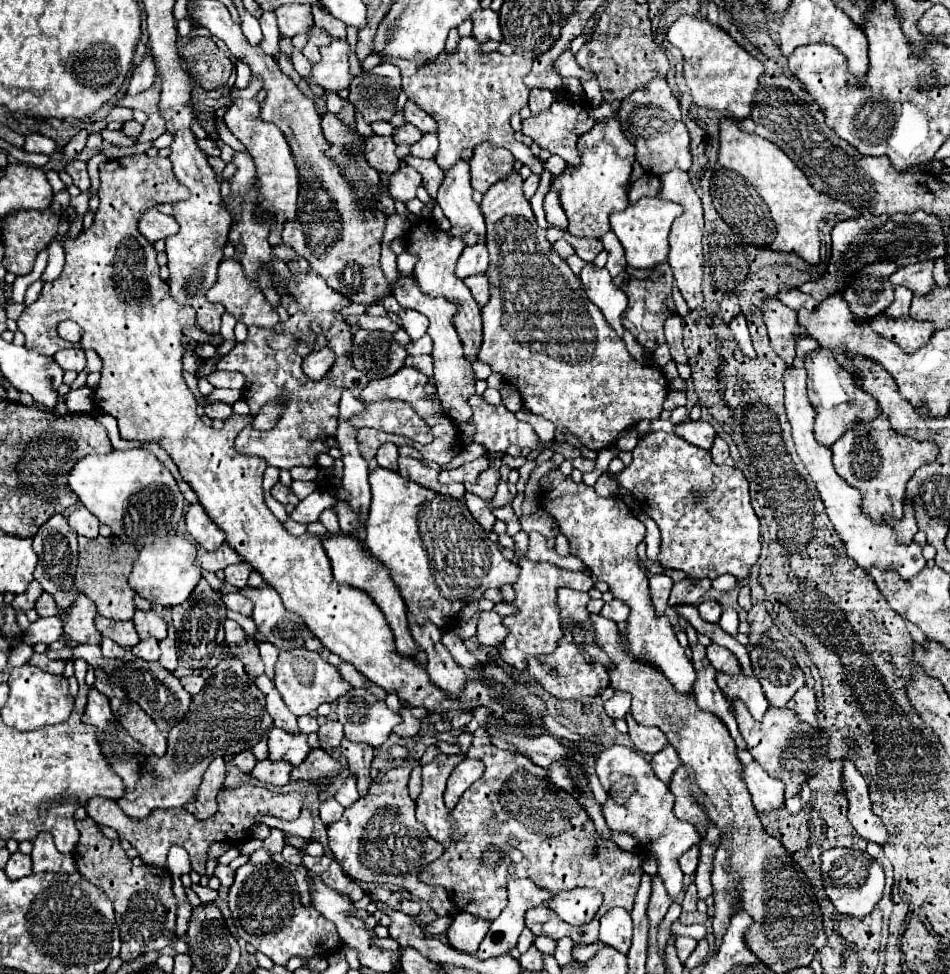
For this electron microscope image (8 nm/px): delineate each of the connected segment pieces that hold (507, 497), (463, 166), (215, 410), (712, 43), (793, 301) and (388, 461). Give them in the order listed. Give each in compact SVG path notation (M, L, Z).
M500 480L498 482L498 492L496 492L496 496L494 496L494 500L492 500L492 506L496 504L500 504L500 506L504 506L506 502L510 502L512 500L512 494L508 494L508 482L504 482L504 480Z
M458 162L444 174L442 186L436 196L436 204L442 208L444 216L452 226L468 226L480 240L486 236L486 222L480 206L472 200L470 186L470 166L466 162Z
M212 402L212 404L206 404L204 412L206 412L208 418L226 420L232 414L232 406L230 404L224 404L224 402Z
M680 16L668 28L668 42L684 56L684 78L692 102L706 110L726 110L738 122L750 118L752 102L758 90L758 78L764 66L758 58L740 48L724 30L700 16Z
M782 288L780 290L780 294L778 294L778 300L782 300L788 308L792 308L792 310L800 310L800 308L806 308L810 311L816 310L818 303L812 296L808 296L808 294L802 294L800 290L796 290L796 288L792 288L792 290L788 290L788 288Z
M384 444L378 448L376 460L382 468L388 470L398 470L398 446L396 444Z

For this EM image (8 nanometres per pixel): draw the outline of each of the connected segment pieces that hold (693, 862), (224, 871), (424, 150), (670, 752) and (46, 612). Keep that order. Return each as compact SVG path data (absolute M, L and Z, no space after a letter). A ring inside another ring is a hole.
M692 846L680 856L680 870L684 874L694 874L696 866L698 866L698 846Z
M218 864L216 866L216 870L214 870L214 874L220 878L220 884L224 886L224 888L228 888L228 886L232 886L232 878L234 878L234 872L226 866L226 864Z
M424 134L420 142L410 146L410 154L412 156L420 156L420 158L436 158L436 152L438 152L436 134Z
M668 744L668 746L664 746L664 750L656 752L656 756L652 756L650 764L652 764L654 774L656 774L662 782L668 784L668 780L670 780L672 774L674 774L674 770L680 766L680 758L678 758L676 750Z
M42 594L36 600L34 610L38 612L38 616L54 616L56 614L56 602L54 602L54 598L50 594Z

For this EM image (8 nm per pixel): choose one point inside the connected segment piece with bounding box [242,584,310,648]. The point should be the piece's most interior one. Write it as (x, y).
(286, 630)

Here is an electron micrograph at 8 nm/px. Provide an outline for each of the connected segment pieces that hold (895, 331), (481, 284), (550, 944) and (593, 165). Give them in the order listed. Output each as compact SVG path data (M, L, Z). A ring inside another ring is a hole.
M880 314L880 316L874 316L868 322L870 322L870 326L880 336L900 344L906 352L918 350L934 334L932 322L918 322L918 320L910 318L910 316L904 316L904 318L884 318L884 314Z
M476 274L476 276L468 276L464 280L464 284L470 288L474 300L478 302L478 306L486 306L488 298L490 298L490 284L486 274Z
M539 936L535 938L534 945L544 954L554 955L557 942L546 936Z
M618 114L608 120L596 122L577 144L582 162L578 166L568 166L560 176L552 180L554 188L560 194L560 204L568 216L568 232L574 236L590 236L602 238L608 230L608 216L612 212L620 212L628 206L628 182L636 156L636 148L624 132L620 130Z

